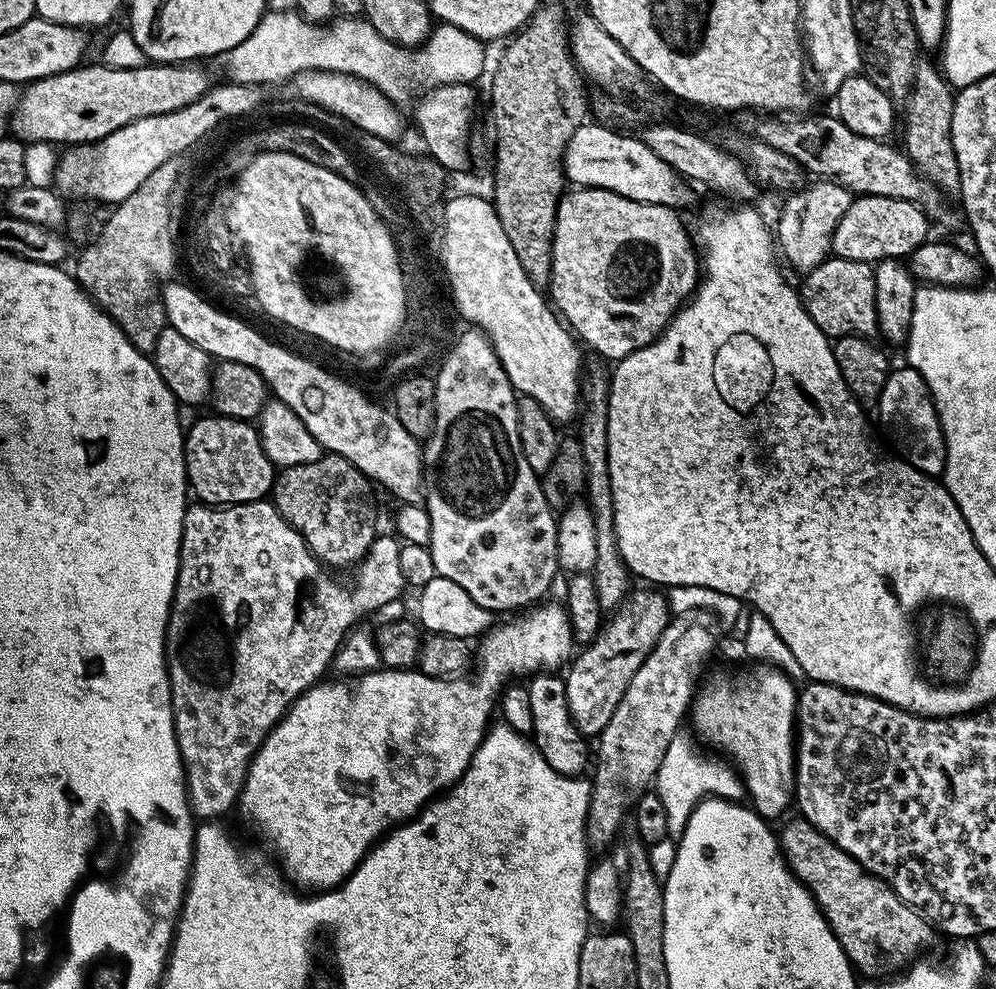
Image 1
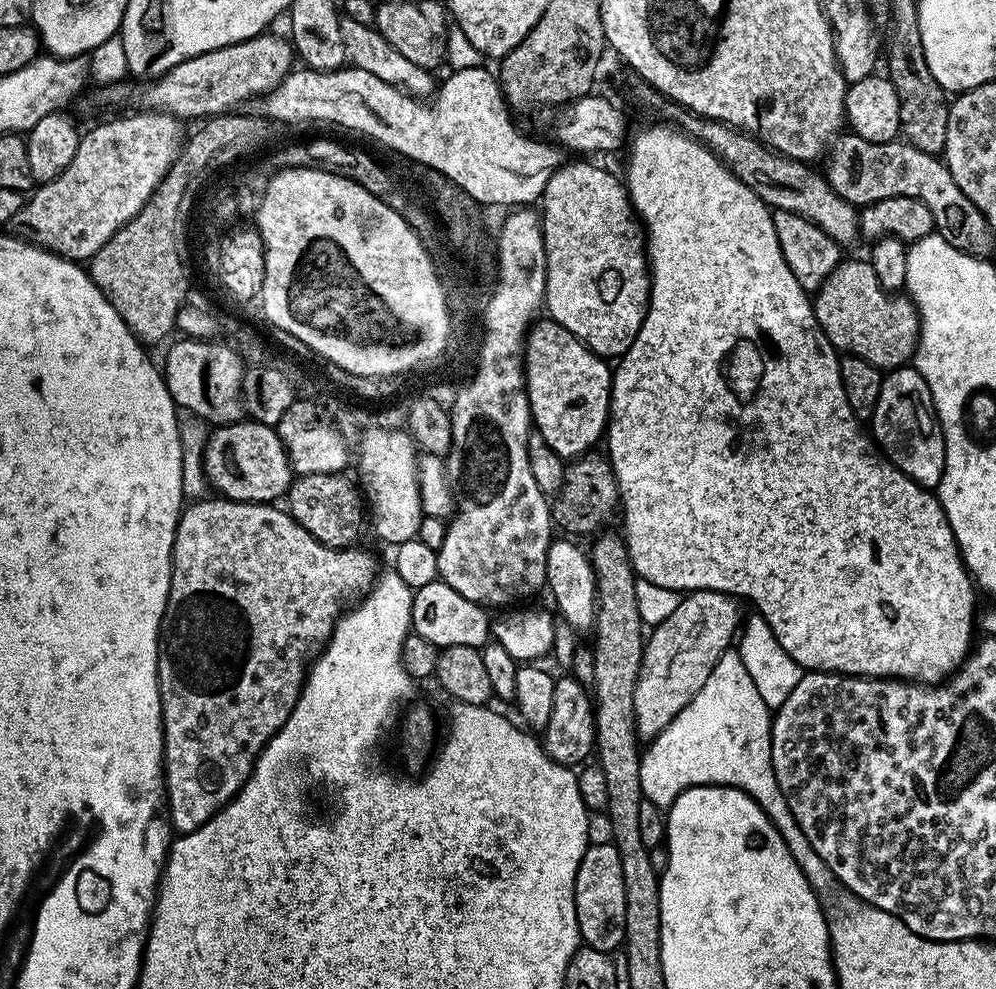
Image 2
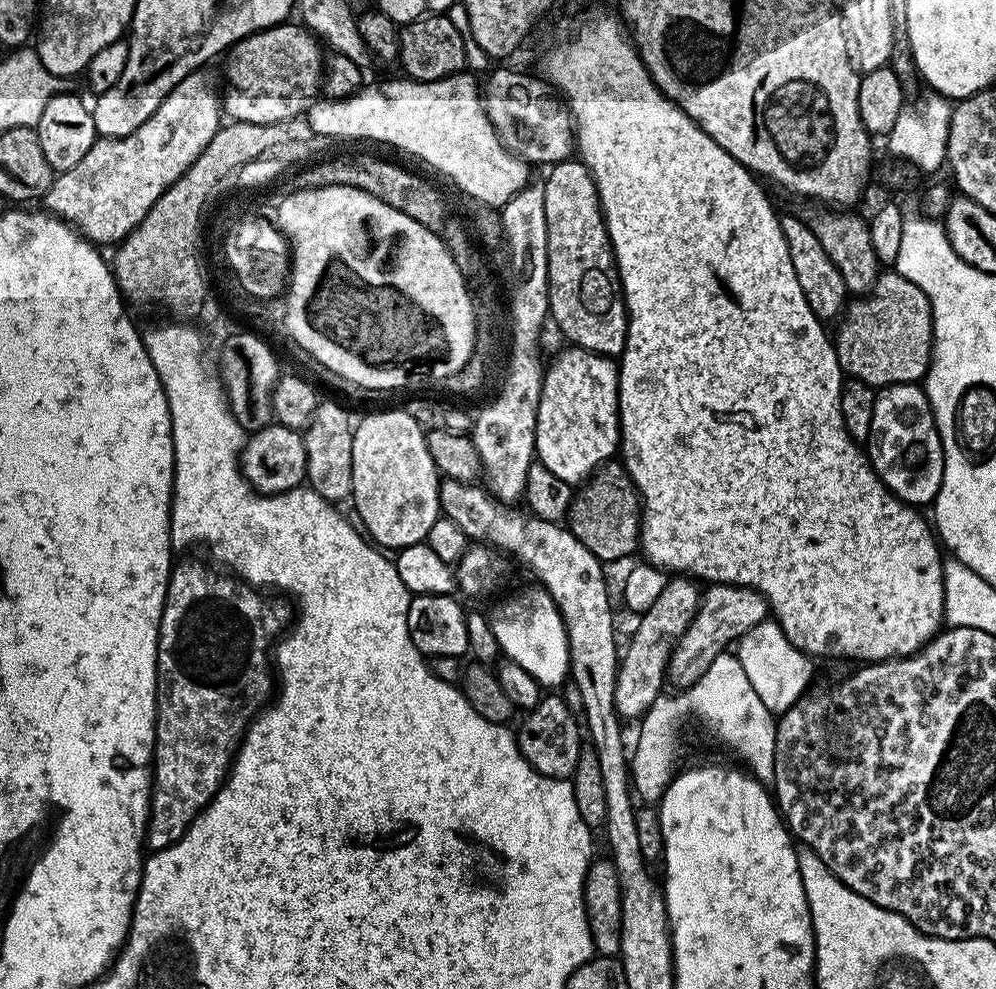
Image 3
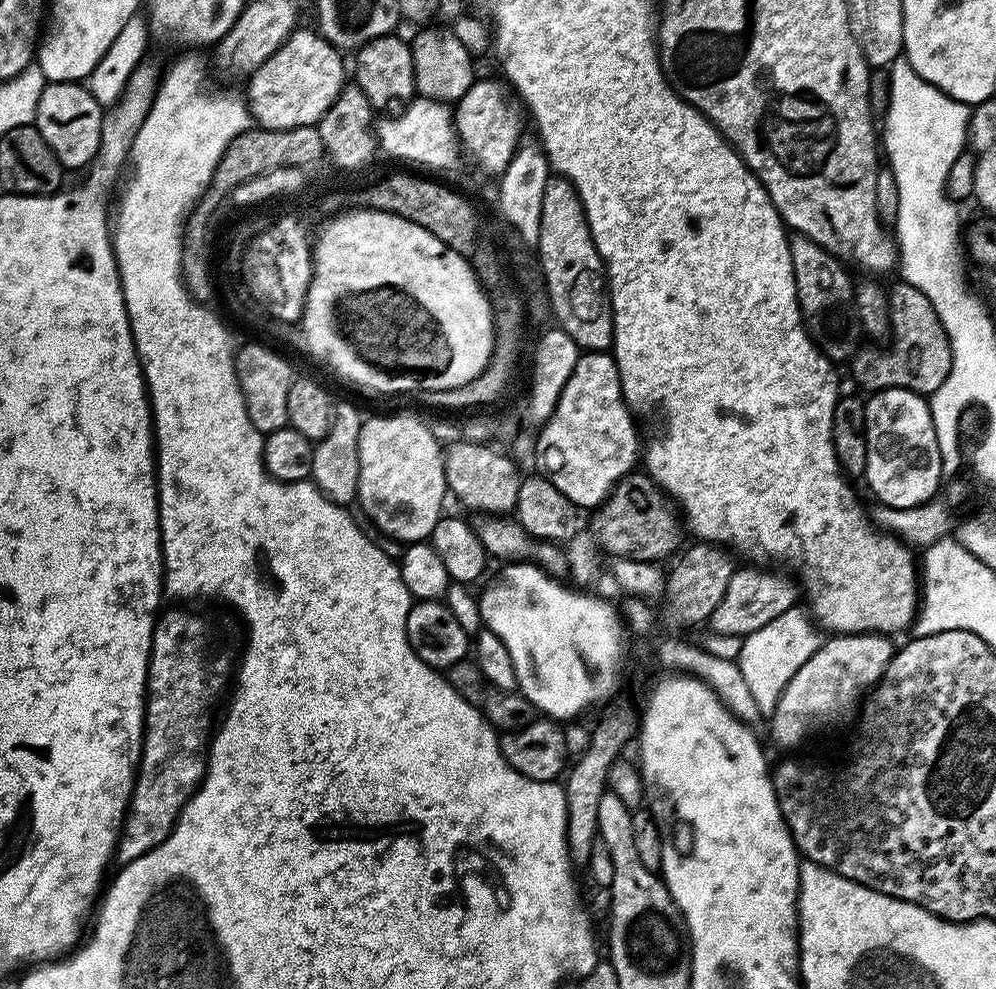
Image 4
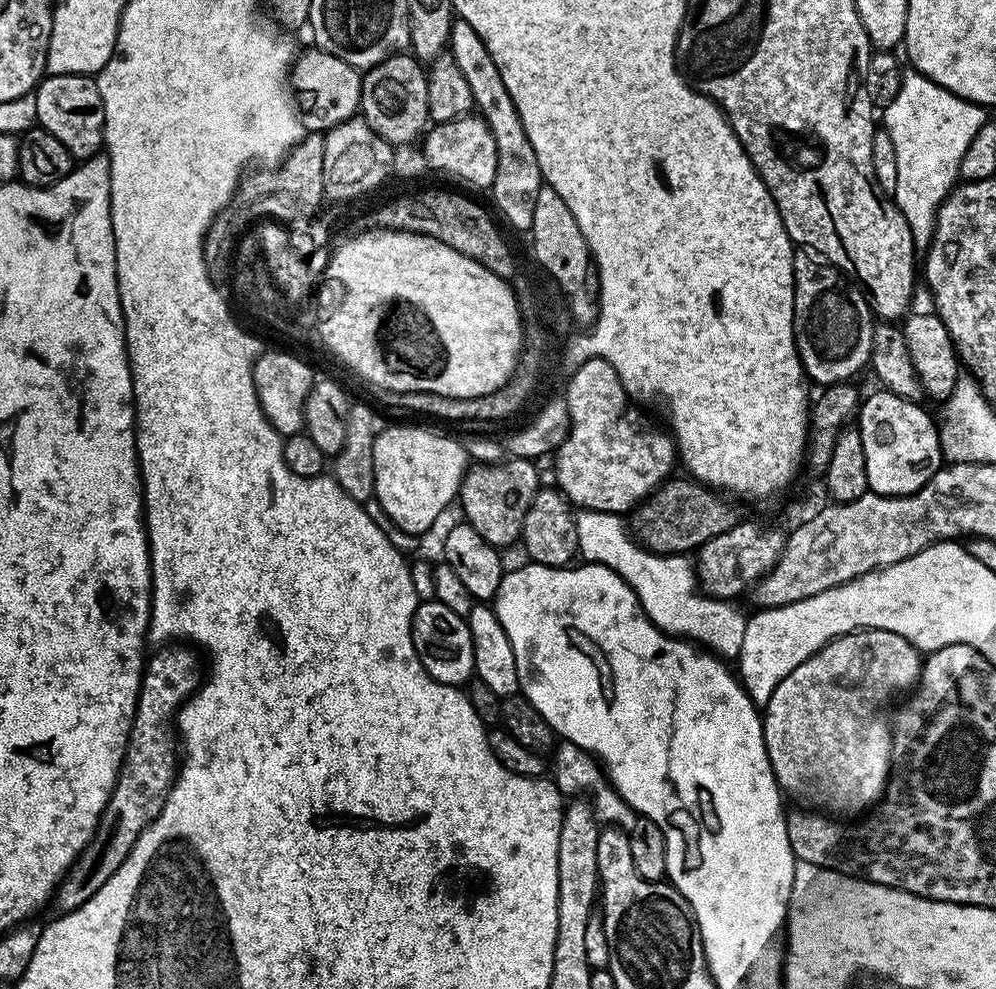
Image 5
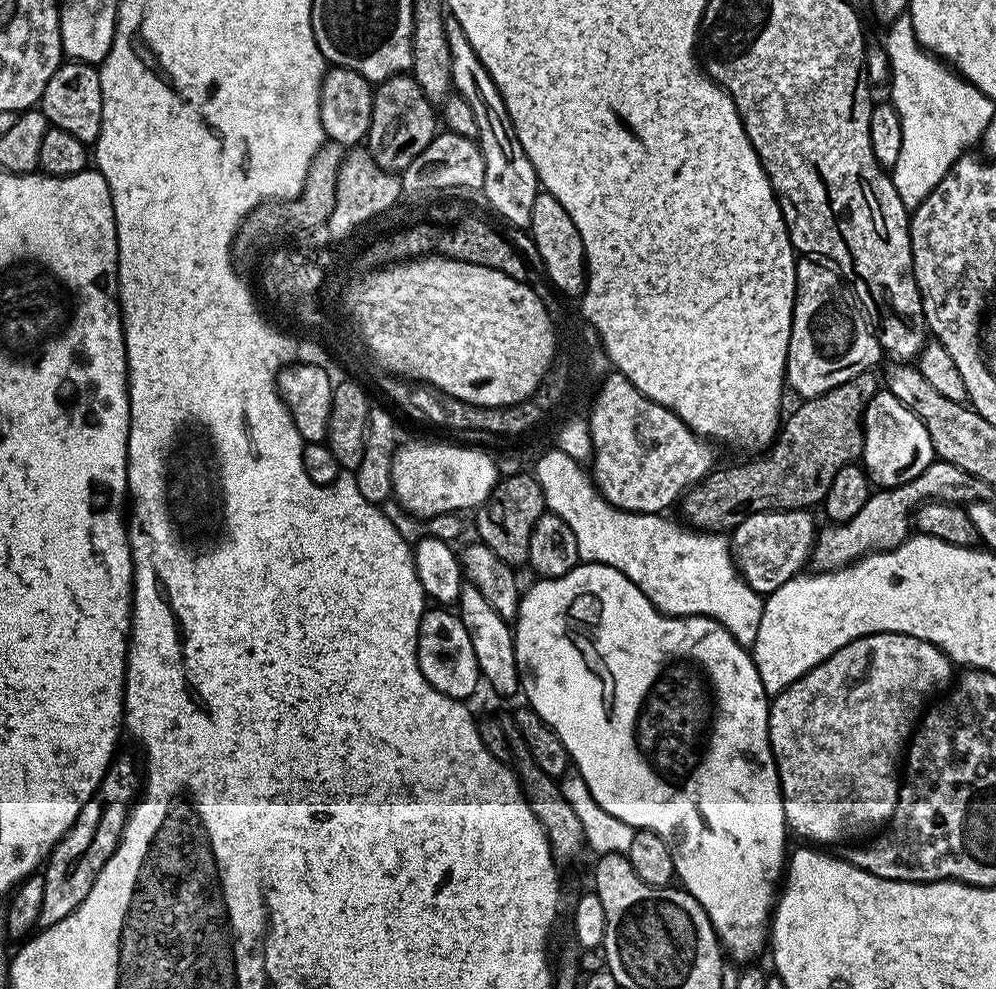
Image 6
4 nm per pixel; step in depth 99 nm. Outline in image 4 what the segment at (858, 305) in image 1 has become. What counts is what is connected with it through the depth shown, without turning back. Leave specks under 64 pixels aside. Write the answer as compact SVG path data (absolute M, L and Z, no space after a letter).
M897 282L890 288L888 301L892 323L888 352L883 352L880 346L861 347L850 361L852 376L869 393L881 392L883 388L905 388L922 397L931 397L950 374L952 351L946 330L922 290Z

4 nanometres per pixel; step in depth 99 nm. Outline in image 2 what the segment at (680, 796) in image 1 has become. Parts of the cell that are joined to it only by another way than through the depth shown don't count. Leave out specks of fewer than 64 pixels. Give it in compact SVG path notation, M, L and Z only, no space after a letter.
M728 649L715 664L702 690L649 743L650 748L643 751L636 777L641 795L656 803L671 802L688 788L714 784L742 789L752 799L759 799L760 776L773 777L771 721L772 710L766 706L753 679L747 674L739 651Z

